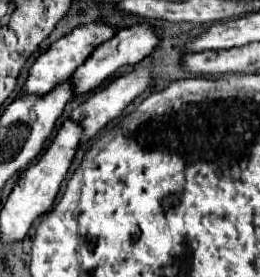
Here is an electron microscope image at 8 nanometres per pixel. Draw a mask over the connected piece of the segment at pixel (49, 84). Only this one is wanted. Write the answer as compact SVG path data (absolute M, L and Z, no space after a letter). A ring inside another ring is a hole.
M90 22L90 24L82 24L82 26L74 28L70 34L56 40L44 54L38 56L38 60L30 68L26 86L22 88L22 94L48 94L56 84L68 80L76 72L76 68L84 64L84 60L92 54L92 50L96 46L100 46L102 42L112 38L114 34L116 34L116 28L108 26L104 22Z

